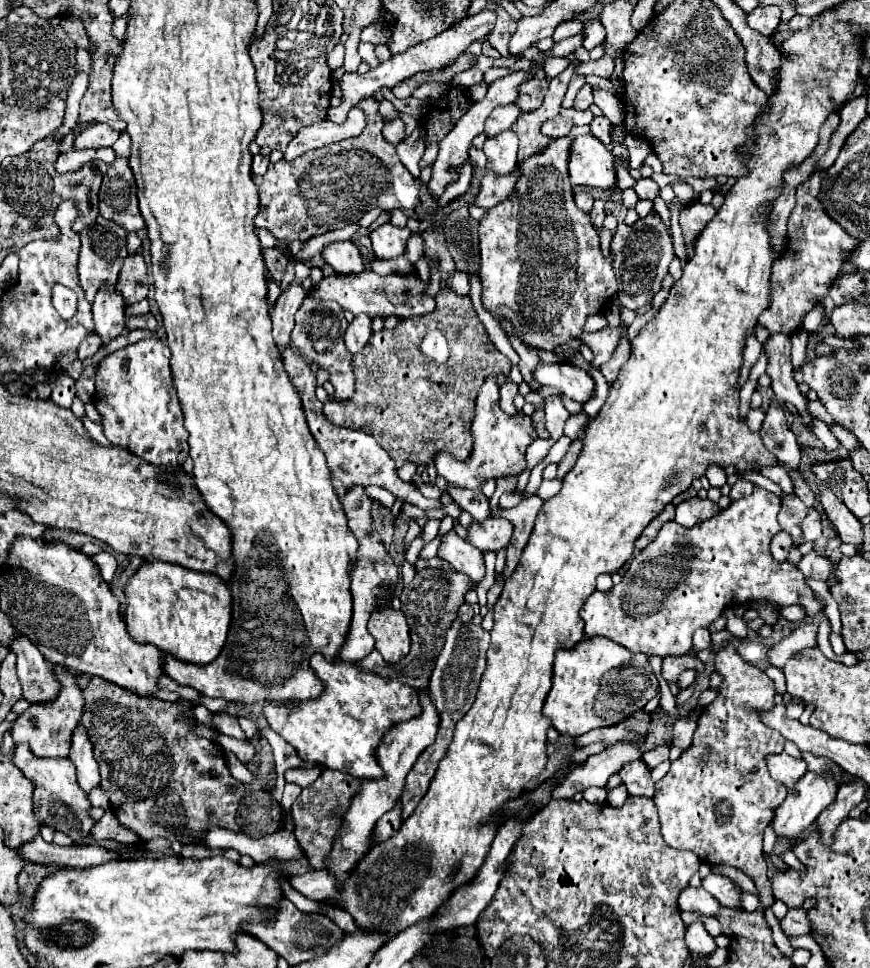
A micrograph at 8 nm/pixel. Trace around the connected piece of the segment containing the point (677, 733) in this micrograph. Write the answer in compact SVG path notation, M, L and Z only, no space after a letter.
M683 718L673 726L672 746L670 748L670 761L680 758L682 753L691 745L694 731L697 728L697 720Z

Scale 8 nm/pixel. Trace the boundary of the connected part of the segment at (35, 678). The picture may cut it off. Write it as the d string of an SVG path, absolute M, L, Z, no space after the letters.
M16 634L14 654L18 656L18 678L22 684L22 696L30 704L50 704L58 696L60 682L54 676L54 666L30 644Z

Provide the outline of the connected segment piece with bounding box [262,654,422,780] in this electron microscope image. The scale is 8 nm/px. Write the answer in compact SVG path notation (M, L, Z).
M314 654L308 664L324 684L322 694L306 702L268 700L262 708L266 722L296 750L300 760L348 772L354 778L380 778L382 768L376 762L374 750L392 724L420 714L418 690L408 688L398 680L388 680L362 670L356 664L326 660L322 654Z

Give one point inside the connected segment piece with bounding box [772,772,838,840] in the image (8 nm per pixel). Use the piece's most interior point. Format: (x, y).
(812, 794)

